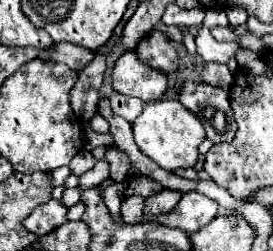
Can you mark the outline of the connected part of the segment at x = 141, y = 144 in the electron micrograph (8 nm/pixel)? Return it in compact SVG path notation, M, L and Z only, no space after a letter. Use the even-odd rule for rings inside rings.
M175 99L147 103L143 113L133 121L133 133L137 147L165 171L175 171L177 167L193 167L199 157L197 147L205 139L201 121Z

